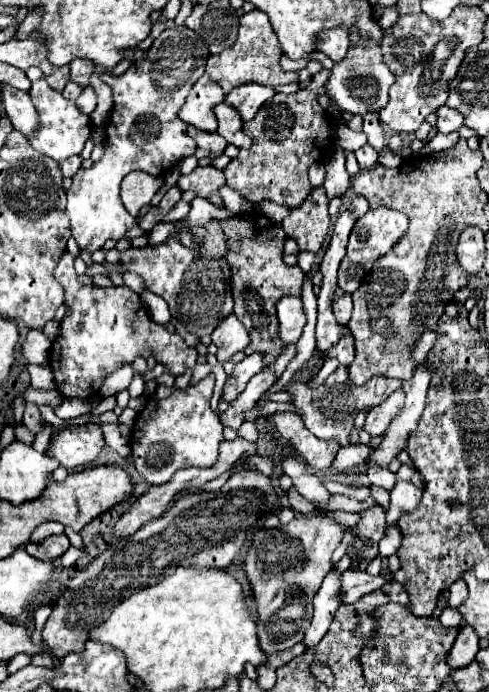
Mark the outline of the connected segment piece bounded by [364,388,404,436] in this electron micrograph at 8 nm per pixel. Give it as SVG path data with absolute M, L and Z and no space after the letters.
M398 388L394 390L388 400L384 400L380 406L374 406L368 416L366 416L366 424L364 424L364 430L370 434L370 436L376 436L376 434L384 434L390 426L390 422L396 418L396 414L400 412L400 408L404 406L404 390Z

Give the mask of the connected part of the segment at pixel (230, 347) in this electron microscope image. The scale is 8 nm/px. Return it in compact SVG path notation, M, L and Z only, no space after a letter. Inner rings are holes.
M228 314L224 318L224 322L220 322L220 326L212 332L212 342L216 344L216 360L220 364L228 362L236 352L244 350L250 344L250 336L244 328L244 324L234 316Z

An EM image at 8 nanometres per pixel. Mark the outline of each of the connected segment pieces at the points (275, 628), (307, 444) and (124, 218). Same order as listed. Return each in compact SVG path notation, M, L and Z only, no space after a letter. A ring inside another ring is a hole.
M334 512L300 516L278 528L264 528L254 534L244 566L258 602L258 636L266 654L290 648L304 640L304 630L312 618L312 598L316 596L328 568L332 552L340 544L346 528L332 518ZM284 620L300 624L282 624Z
M276 412L274 414L274 424L280 432L280 436L288 438L288 442L292 444L292 448L296 450L296 454L310 464L314 470L326 470L338 448L336 444L328 444L320 438L316 438L302 422L302 418L294 412Z
M174 26L166 28L154 40L148 54L122 76L102 76L114 90L112 124L106 126L104 156L94 162L92 168L78 172L72 178L68 206L64 210L70 218L72 236L80 248L88 252L100 250L106 240L120 240L136 224L136 218L118 204L118 188L128 172L142 170L152 176L164 176L174 162L196 150L196 142L186 134L188 124L178 118L178 110L196 80L204 74L208 54L206 44L198 40L196 32L186 26Z

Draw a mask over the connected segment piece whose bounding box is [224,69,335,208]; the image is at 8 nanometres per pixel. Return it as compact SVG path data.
M322 69L311 78L308 88L292 96L276 94L250 122L244 122L244 132L252 136L252 146L230 160L224 168L224 176L226 184L248 202L258 204L272 200L296 208L304 202L304 196L308 196L308 188L312 188L308 182L308 166L326 158L324 154L335 147L335 142L330 141L334 137L332 126L318 104L319 95L326 93L324 84L329 76L330 70Z

